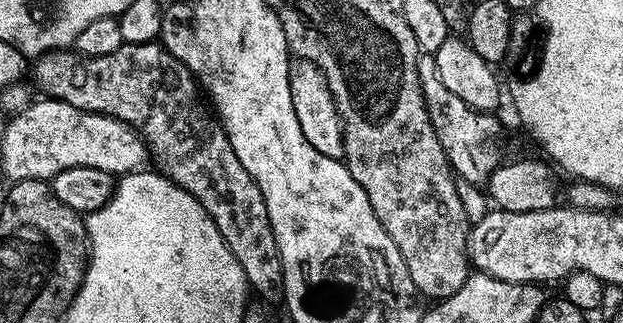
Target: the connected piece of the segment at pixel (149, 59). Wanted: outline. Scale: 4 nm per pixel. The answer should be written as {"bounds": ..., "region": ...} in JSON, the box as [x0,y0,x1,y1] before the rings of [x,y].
{"bounds":[33,41,284,302],"region":[[[149,41],[148,43],[132,43],[131,45],[123,44],[120,47],[116,47],[116,51],[112,51],[112,55],[96,55],[95,57],[85,57],[80,52],[75,51],[73,48],[68,49],[53,49],[50,53],[46,53],[43,57],[37,58],[33,62],[34,65],[34,81],[33,84],[36,86],[38,84],[39,94],[45,95],[47,98],[53,99],[55,101],[63,101],[64,103],[68,103],[72,107],[76,107],[77,109],[83,109],[84,111],[88,111],[89,113],[103,113],[104,115],[108,115],[109,117],[115,117],[118,121],[123,121],[124,123],[128,123],[133,127],[137,133],[142,134],[142,138],[146,140],[146,148],[150,150],[150,155],[153,161],[153,164],[160,170],[162,176],[166,177],[168,180],[173,181],[174,184],[178,185],[184,191],[188,191],[188,195],[192,195],[195,199],[200,203],[200,207],[204,207],[204,211],[208,211],[208,215],[212,219],[212,223],[216,223],[216,227],[220,231],[220,235],[225,241],[228,243],[228,247],[232,251],[232,255],[236,255],[236,259],[240,263],[240,267],[244,267],[244,275],[246,276],[246,284],[249,286],[251,290],[254,289],[259,293],[260,296],[263,297],[266,301],[278,301],[281,302],[283,300],[282,292],[284,291],[284,267],[280,263],[280,251],[276,247],[276,235],[272,231],[272,223],[268,219],[268,207],[264,203],[264,195],[260,191],[260,187],[256,187],[256,179],[252,179],[252,175],[248,175],[248,171],[244,171],[244,163],[240,163],[240,159],[236,159],[236,151],[232,151],[232,143],[228,143],[228,135],[223,131],[222,126],[215,114],[211,112],[208,108],[207,102],[204,100],[203,94],[200,92],[200,86],[197,81],[194,80],[194,74],[188,71],[188,67],[184,67],[184,63],[180,63],[180,59],[176,59],[170,52],[167,51],[166,48],[163,47],[158,41]]]}

